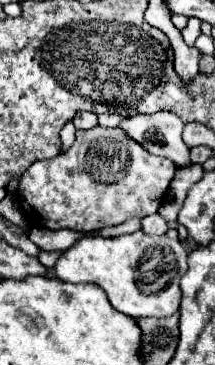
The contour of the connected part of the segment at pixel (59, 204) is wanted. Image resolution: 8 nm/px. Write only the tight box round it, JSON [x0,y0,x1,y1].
[17,127,177,233]

